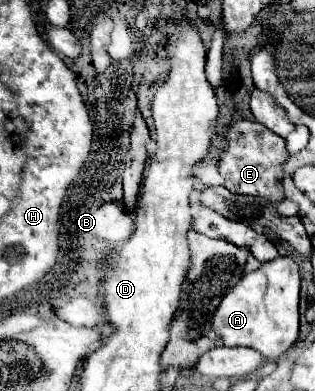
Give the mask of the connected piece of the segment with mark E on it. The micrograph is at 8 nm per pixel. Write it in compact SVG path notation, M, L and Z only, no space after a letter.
M237 121L227 131L227 145L219 159L219 173L225 179L225 187L237 195L255 195L269 199L271 203L283 201L283 163L289 159L285 151L285 139L265 129L257 121Z

